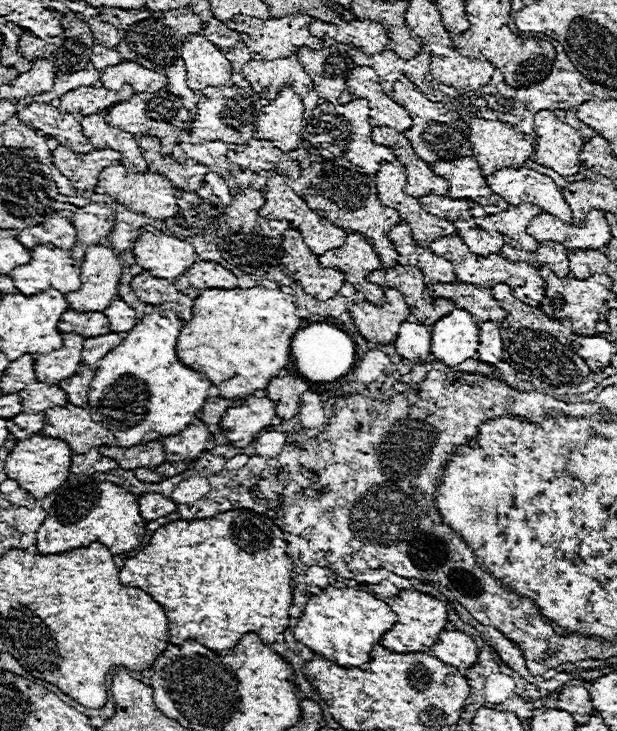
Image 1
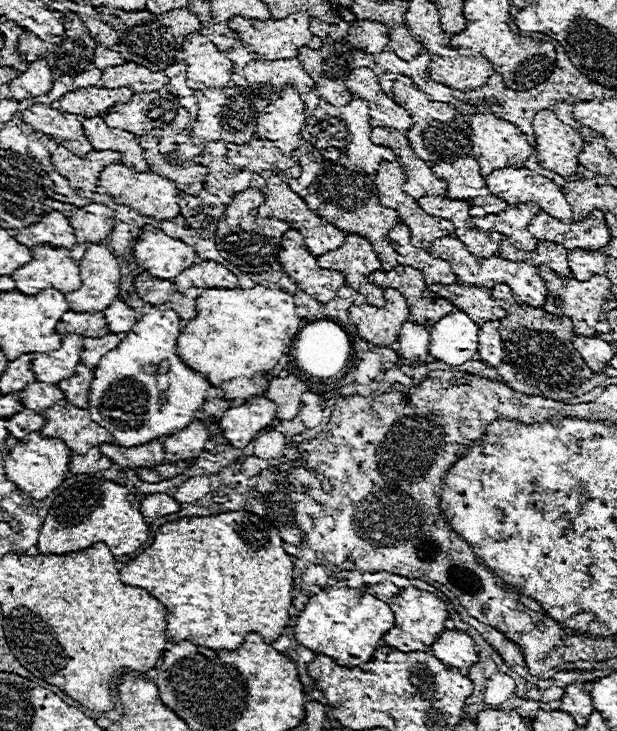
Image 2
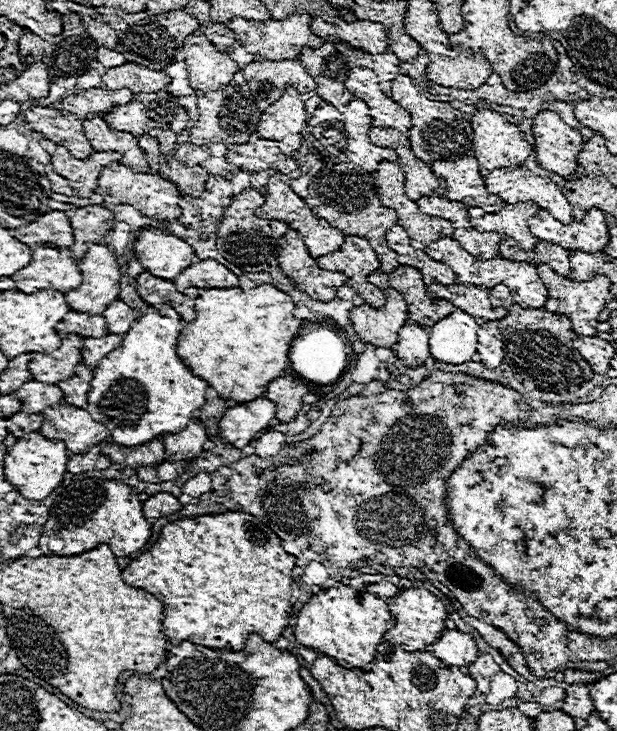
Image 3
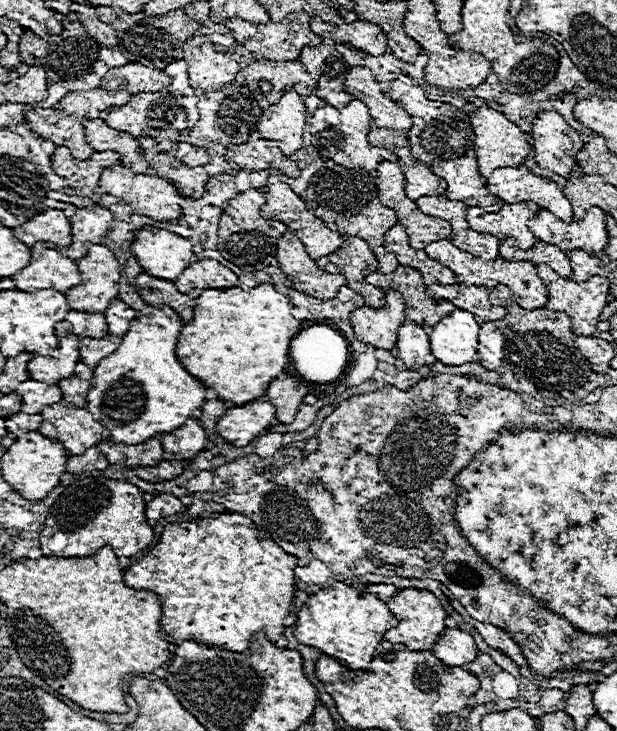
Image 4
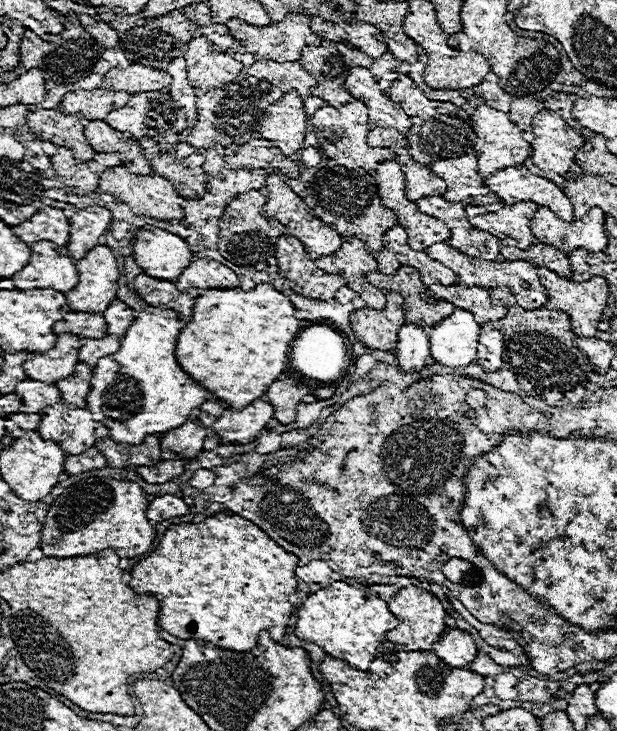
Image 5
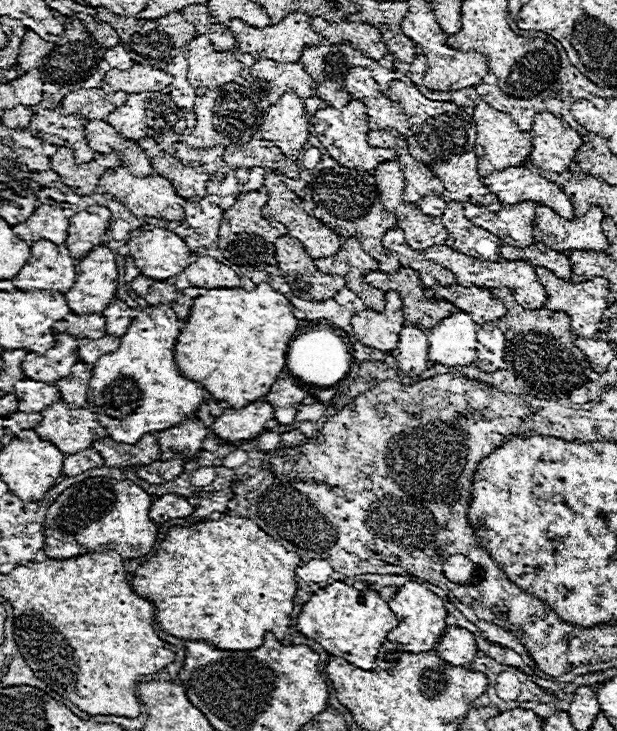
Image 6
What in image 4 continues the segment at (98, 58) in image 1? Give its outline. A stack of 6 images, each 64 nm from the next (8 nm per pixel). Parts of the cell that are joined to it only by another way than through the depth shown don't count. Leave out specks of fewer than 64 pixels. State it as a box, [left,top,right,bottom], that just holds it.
[100,48,128,68]

